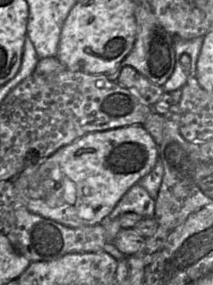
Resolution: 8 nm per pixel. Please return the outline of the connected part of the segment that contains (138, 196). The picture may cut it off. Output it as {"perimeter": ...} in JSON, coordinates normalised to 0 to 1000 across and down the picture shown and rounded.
{"perimeter":[[[638,642],[568,691],[521,747],[484,768],[479,786],[592,744],[653,751],[671,765],[723,761],[728,698],[653,642]]]}

